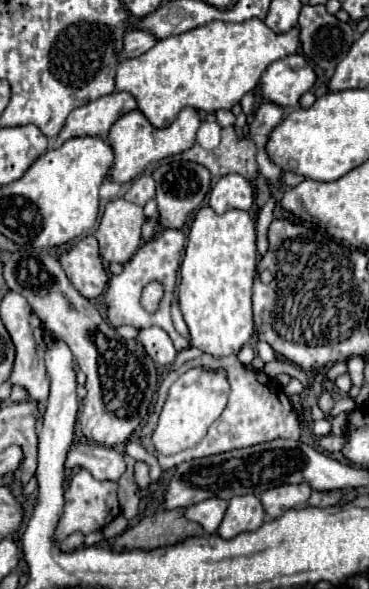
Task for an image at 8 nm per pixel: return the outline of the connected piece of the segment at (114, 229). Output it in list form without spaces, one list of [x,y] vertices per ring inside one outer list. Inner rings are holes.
[[[125,199],[109,201],[95,231],[101,257],[109,263],[127,263],[139,249],[143,221],[143,207]]]

